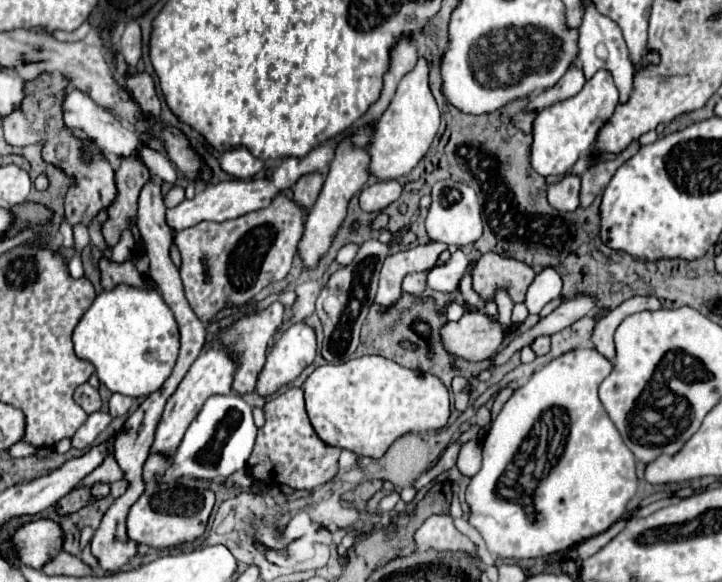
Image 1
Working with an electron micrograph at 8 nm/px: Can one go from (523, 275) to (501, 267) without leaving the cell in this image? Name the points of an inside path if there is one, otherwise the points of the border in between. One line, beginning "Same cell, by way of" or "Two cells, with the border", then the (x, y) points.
Same cell, by way of (513, 269)

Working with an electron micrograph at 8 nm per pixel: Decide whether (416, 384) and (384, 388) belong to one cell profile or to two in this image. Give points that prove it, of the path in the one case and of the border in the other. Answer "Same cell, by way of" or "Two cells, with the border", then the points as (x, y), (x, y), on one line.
Same cell, by way of (401, 394)

